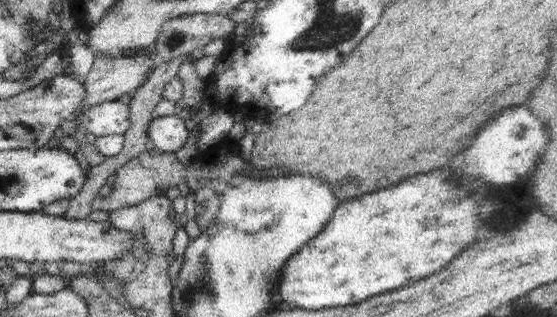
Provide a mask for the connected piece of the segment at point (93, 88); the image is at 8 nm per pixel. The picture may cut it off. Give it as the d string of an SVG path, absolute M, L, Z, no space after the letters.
M137 50L131 57L123 56L105 56L99 54L94 56L92 68L86 75L84 81L84 98L79 109L74 113L73 120L77 121L76 117L84 115L89 108L103 103L105 101L117 100L124 93L134 93L136 89L148 78L148 75L157 67L156 51L151 50Z

